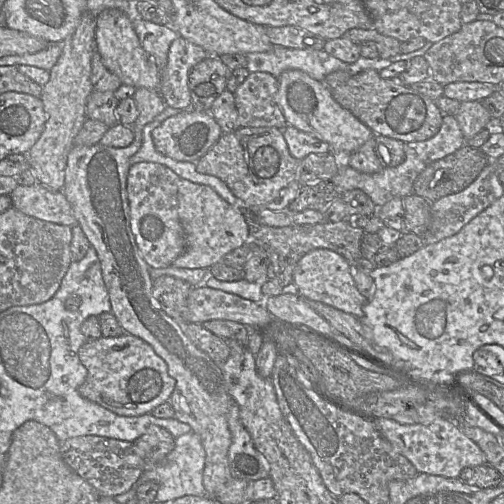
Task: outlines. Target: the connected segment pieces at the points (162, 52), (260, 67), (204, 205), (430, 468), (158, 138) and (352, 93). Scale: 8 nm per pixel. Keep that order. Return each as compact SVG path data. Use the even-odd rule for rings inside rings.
M142 18L134 20L133 26L143 49L162 72L167 65L169 47L179 37L178 33L167 25L158 25Z
M280 45L267 52L254 52L246 55L249 73L267 72L278 78L288 70L300 70L311 78L323 81L335 71L349 72L350 64L335 58L323 50L293 49Z
M180 178L178 215L186 237L186 249L172 265L177 268L210 268L234 249L250 241L250 232L241 205L231 205L210 186Z
M373 418L377 430L405 456L419 473L459 478L464 468L487 463L484 452L467 437L451 418L436 419L431 424L401 424L389 418Z
M193 106L164 120L152 131L155 149L174 160L196 163L220 138L222 130L207 110L195 110Z
M367 69L353 75L331 90L333 98L349 110L375 135L401 140L404 143L425 141L438 133L443 113L435 101L399 82L397 78L382 78L376 70Z

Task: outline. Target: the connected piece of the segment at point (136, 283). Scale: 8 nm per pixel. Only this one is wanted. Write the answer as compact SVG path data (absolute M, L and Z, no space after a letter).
M138 88L133 98L138 117L131 126L134 133L131 144L123 148L100 143L92 146L73 145L67 158L63 193L78 225L97 252L111 312L124 332L143 339L153 347L155 353L167 363L169 375L176 380L169 402L175 418L190 425L192 431L200 437L206 452L203 485L206 496L215 498L218 491L233 479L228 464L228 450L232 442L228 411L233 399L219 365L193 344L183 332L181 323L169 316L153 296L149 265L141 256L130 228L126 192L130 158L142 144L144 126L166 107L160 92L156 90Z

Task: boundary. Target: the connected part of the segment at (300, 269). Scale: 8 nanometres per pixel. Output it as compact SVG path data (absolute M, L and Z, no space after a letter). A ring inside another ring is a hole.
M314 249L297 262L293 272L293 285L302 297L327 304L361 319L366 299L357 289L349 268L350 262L340 254L329 249Z

